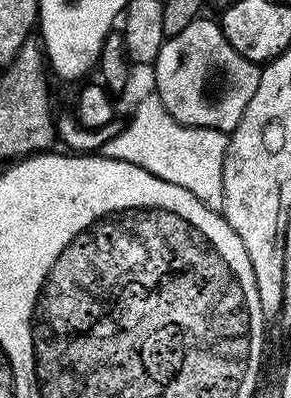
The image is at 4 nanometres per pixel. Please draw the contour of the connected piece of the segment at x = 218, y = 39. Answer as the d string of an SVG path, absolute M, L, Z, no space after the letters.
M215 18L195 19L182 33L165 38L154 64L155 94L179 123L231 133L242 121L250 99L258 90L261 68L230 45Z

